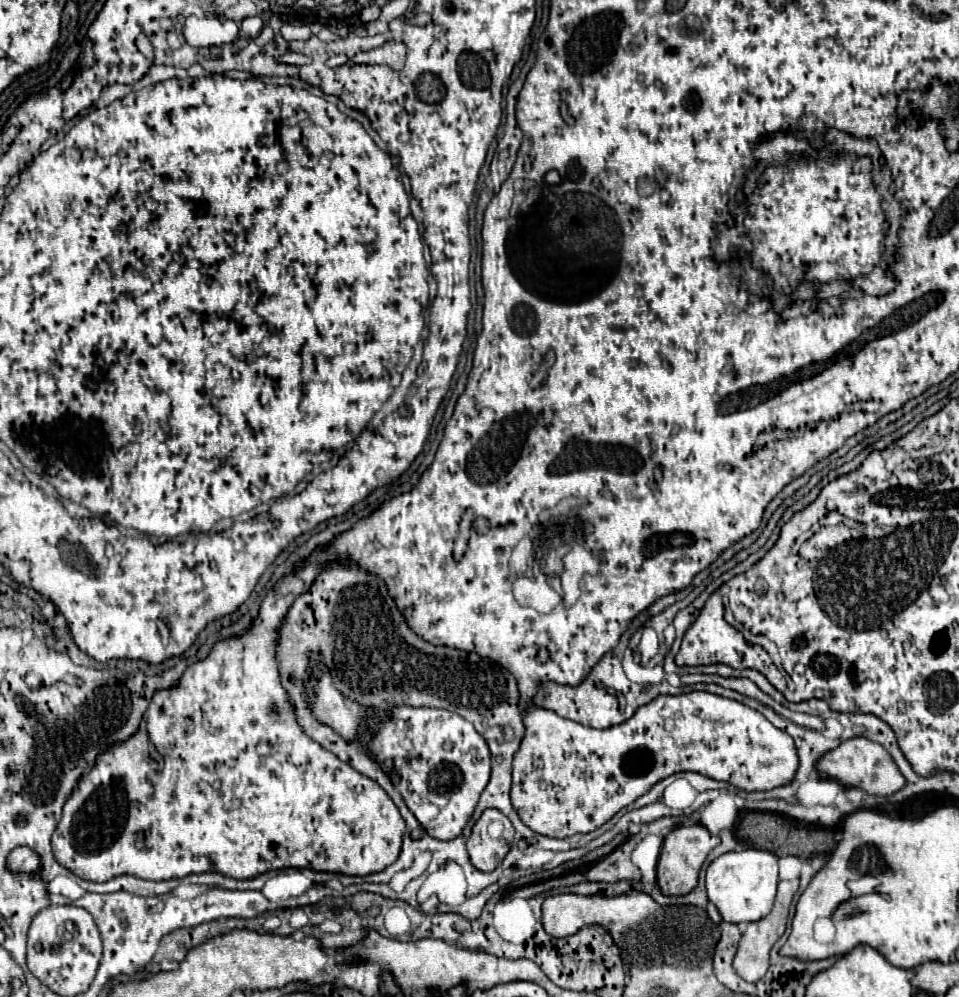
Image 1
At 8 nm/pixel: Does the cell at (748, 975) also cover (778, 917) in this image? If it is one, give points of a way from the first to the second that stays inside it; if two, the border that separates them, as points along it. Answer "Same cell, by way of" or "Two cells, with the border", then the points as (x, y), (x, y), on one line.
Same cell, by way of (760, 941)

